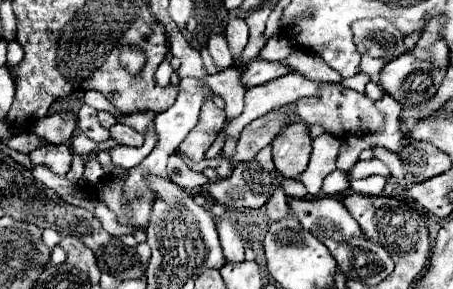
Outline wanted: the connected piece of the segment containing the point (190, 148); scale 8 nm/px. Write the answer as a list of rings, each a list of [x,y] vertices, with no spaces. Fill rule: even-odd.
[[[224,109],[220,111],[204,111],[200,113],[200,121],[198,125],[188,133],[188,137],[180,143],[180,151],[184,155],[188,155],[188,159],[192,163],[200,163],[204,159],[204,153],[208,151],[208,147],[214,143],[216,135],[220,133],[220,129],[224,127],[226,121],[226,113]]]

